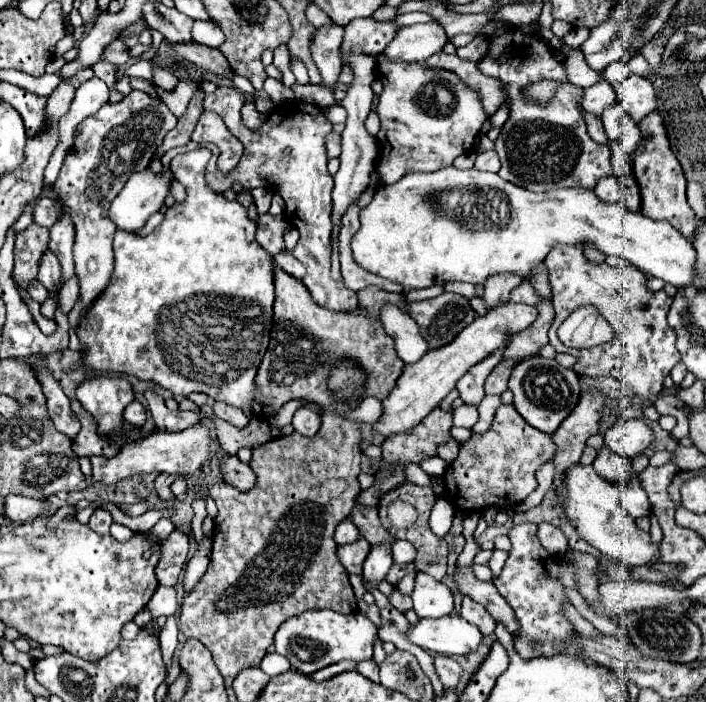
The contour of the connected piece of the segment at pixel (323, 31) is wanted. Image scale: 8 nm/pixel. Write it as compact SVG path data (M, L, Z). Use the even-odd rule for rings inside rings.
M321 26L317 28L311 40L311 54L323 78L321 86L327 90L333 90L341 74L341 66L343 66L341 54L339 54L341 40L343 40L341 26Z

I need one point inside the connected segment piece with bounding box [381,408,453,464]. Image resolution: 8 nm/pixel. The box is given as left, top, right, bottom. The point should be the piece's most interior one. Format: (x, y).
(434, 428)

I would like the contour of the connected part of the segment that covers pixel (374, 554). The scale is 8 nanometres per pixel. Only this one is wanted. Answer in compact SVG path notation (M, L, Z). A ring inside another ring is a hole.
M373 546L365 564L363 564L363 578L373 584L373 588L377 588L389 574L393 566L393 558L391 558L391 548L387 546Z

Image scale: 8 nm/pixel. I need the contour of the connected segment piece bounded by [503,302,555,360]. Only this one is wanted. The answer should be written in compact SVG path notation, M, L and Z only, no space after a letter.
M541 302L541 304L537 304L537 310L539 310L539 318L527 330L523 330L511 338L509 346L503 352L503 360L521 360L521 358L537 356L539 348L549 344L547 332L553 322L553 316L555 316L553 306L547 302Z

